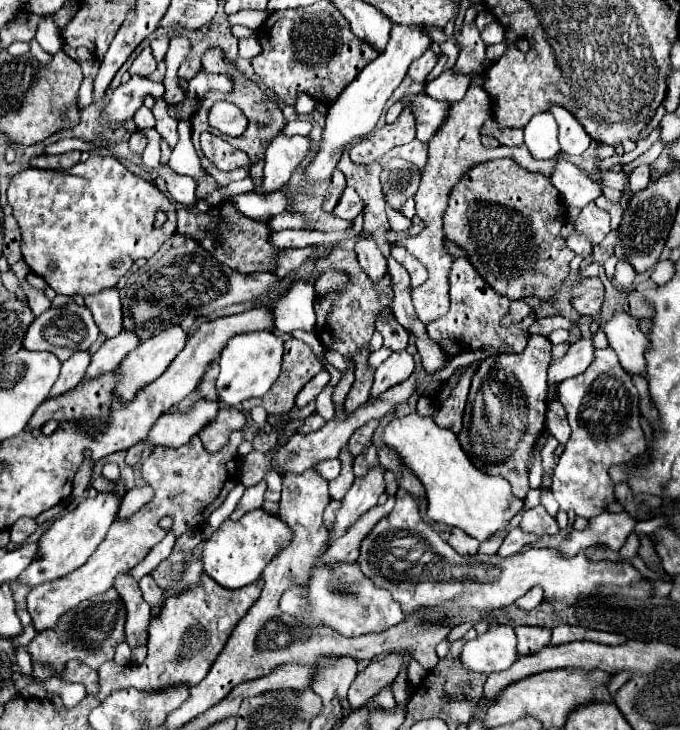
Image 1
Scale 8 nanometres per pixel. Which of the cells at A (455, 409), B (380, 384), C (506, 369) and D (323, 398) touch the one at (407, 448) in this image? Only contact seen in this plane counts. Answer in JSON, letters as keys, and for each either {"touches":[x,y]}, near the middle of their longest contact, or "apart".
{"A":{"touches":[443,427]},"B":"apart","C":{"touches":[484,472]},"D":"apart"}

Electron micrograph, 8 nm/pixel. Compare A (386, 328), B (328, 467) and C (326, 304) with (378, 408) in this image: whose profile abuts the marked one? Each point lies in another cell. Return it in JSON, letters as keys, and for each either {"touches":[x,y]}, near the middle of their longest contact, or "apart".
{"A":"apart","B":{"touches":[324,460]},"C":{"touches":[357,407]}}

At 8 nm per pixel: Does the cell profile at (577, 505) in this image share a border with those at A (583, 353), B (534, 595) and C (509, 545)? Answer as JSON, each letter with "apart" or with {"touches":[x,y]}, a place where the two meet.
{"A":{"touches":[583,371]},"B":"apart","C":"apart"}

